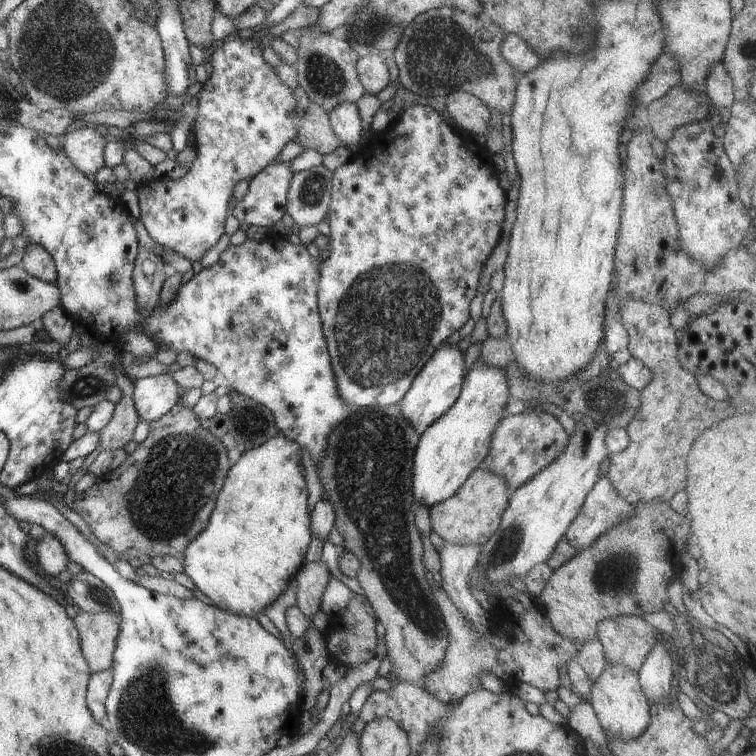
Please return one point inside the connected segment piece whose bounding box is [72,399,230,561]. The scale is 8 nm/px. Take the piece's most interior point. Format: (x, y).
(159, 499)

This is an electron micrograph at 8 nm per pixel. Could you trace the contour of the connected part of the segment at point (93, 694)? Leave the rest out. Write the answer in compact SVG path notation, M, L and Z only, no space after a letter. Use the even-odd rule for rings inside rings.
M111 669L91 674L86 690L88 708L90 712L92 712L92 716L94 716L94 720L96 720L98 724L101 724L106 730L109 730L109 720L108 714L106 714L105 702L112 680Z

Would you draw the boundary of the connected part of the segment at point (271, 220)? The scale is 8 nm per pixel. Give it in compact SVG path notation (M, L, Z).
M290 162L270 163L265 166L250 179L246 196L236 201L233 214L244 224L267 226L272 231L275 224L287 213L287 194L292 176L294 172Z

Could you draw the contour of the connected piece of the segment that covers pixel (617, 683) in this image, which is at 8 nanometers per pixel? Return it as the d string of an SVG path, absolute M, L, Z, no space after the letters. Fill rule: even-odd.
M624 664L607 665L602 674L593 681L590 702L602 730L608 736L612 734L622 740L632 740L638 738L650 724L650 704L640 686L638 673L626 668Z

